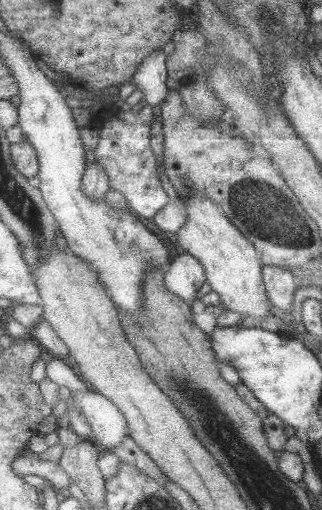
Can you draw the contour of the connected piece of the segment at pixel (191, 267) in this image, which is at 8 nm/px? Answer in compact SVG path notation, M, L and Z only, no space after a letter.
M187 251L174 257L165 273L165 281L171 293L189 303L200 299L201 294L208 289L205 268L197 257Z

